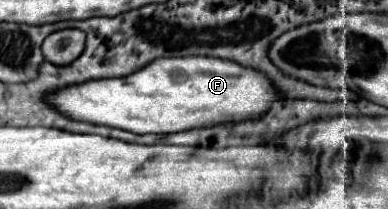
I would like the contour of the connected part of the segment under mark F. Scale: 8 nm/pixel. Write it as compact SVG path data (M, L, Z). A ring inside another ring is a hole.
M185 56L153 60L139 72L123 78L87 80L57 88L55 92L45 94L43 102L77 122L121 128L133 134L171 134L207 124L257 118L283 102L283 98L263 74L251 72L251 68L221 58ZM103 90L105 110L101 108Z

